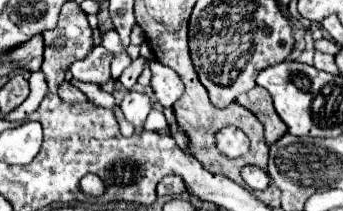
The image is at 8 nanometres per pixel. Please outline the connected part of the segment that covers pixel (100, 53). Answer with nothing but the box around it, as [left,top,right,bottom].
[70,45,114,85]

